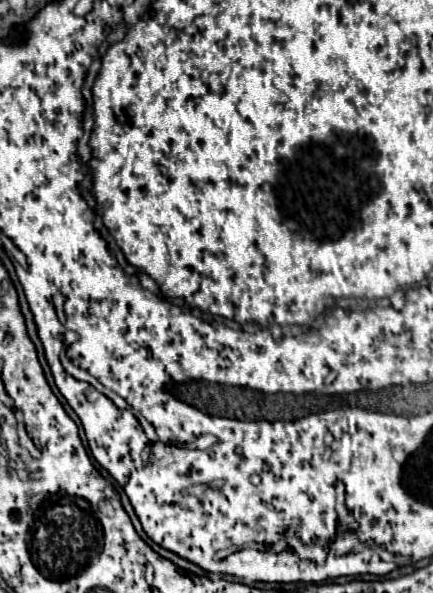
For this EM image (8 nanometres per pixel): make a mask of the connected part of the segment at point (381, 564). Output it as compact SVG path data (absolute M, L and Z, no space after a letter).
M364 560L364 562L368 562L368 572L378 574L378 576L384 576L392 572L394 568L398 568L396 562L384 562L384 560Z

